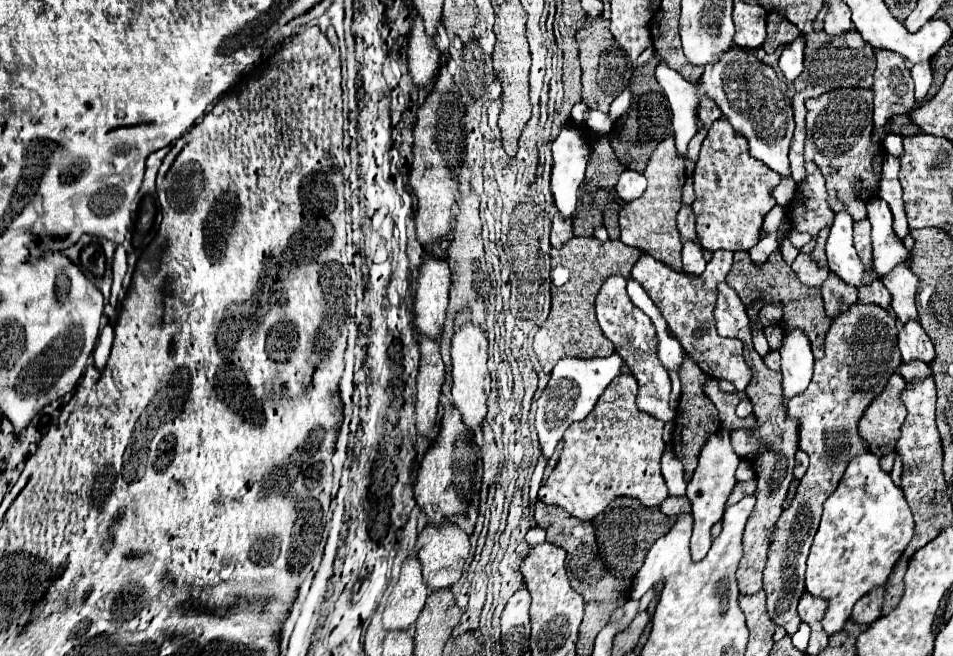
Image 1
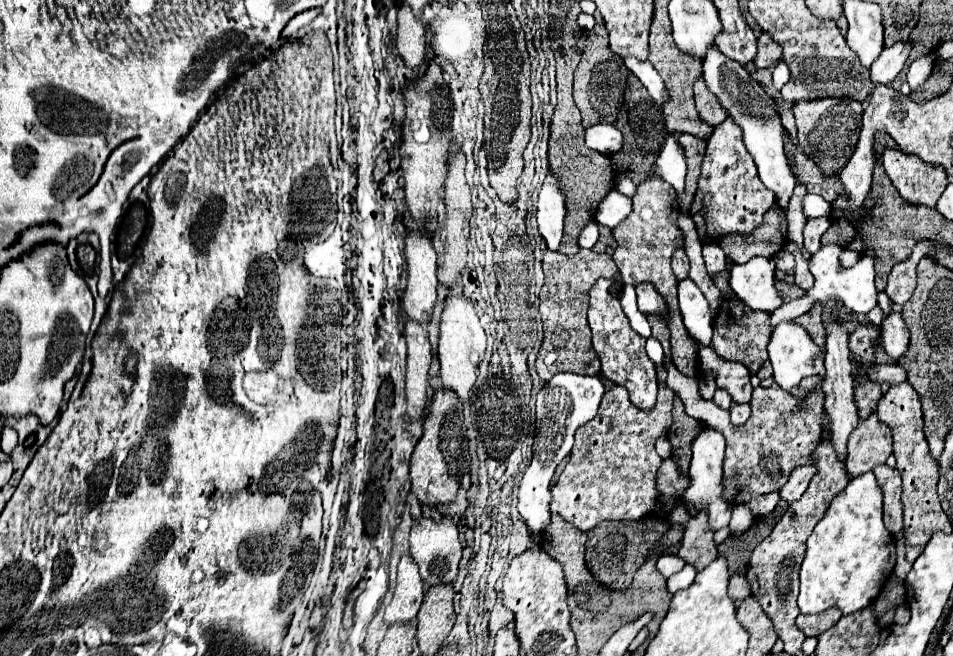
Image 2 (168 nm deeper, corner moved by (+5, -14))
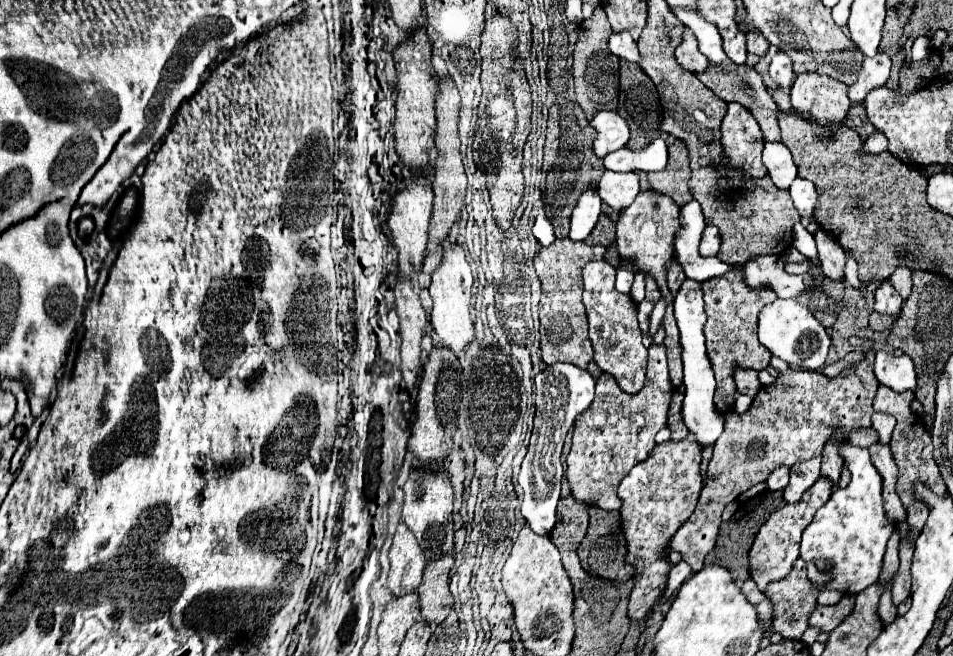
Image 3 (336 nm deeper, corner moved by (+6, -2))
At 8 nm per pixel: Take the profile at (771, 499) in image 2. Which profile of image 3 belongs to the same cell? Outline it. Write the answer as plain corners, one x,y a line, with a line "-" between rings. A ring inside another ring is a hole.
782,466
782,468
776,468
770,476
768,476
768,490
782,490
782,488
786,488
786,484
788,484
788,480
790,480
790,468
786,468
786,466

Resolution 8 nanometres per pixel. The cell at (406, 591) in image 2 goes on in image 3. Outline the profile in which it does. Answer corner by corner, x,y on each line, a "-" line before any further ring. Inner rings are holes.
404,524
398,526
388,560
390,560
388,588
392,590
394,596
410,594
420,586
426,558
408,526

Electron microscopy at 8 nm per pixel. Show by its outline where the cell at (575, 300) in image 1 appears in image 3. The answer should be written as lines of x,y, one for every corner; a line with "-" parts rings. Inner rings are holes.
570,238
554,240
550,246
540,248
534,258
534,270
542,282
540,300
540,350
546,364
570,362
586,368
592,360
592,344
588,340
588,320
582,304
582,268
590,260
604,260
606,248
572,242

